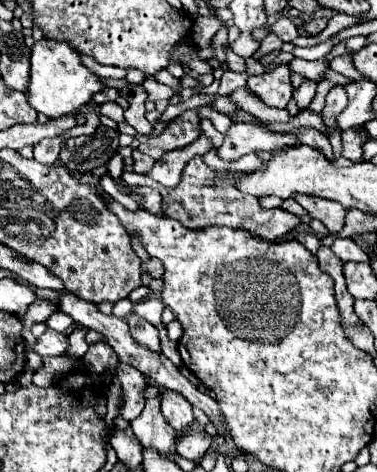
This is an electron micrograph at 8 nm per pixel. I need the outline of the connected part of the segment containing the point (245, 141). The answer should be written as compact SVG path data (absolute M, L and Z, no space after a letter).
M233 122L225 134L225 142L217 148L217 156L225 162L233 162L249 152L273 150L287 144L299 144L299 142L289 134L273 134L255 124Z

